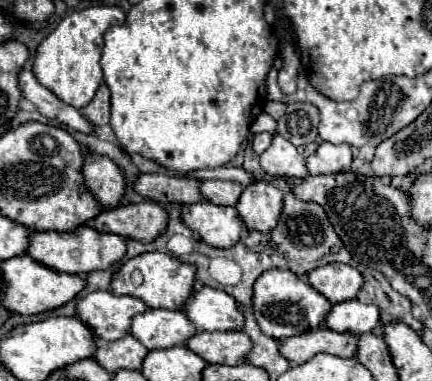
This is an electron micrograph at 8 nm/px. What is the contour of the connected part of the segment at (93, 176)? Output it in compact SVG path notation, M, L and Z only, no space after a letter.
M95 153L87 155L83 175L89 191L105 211L121 205L121 199L125 197L125 175L109 157Z

